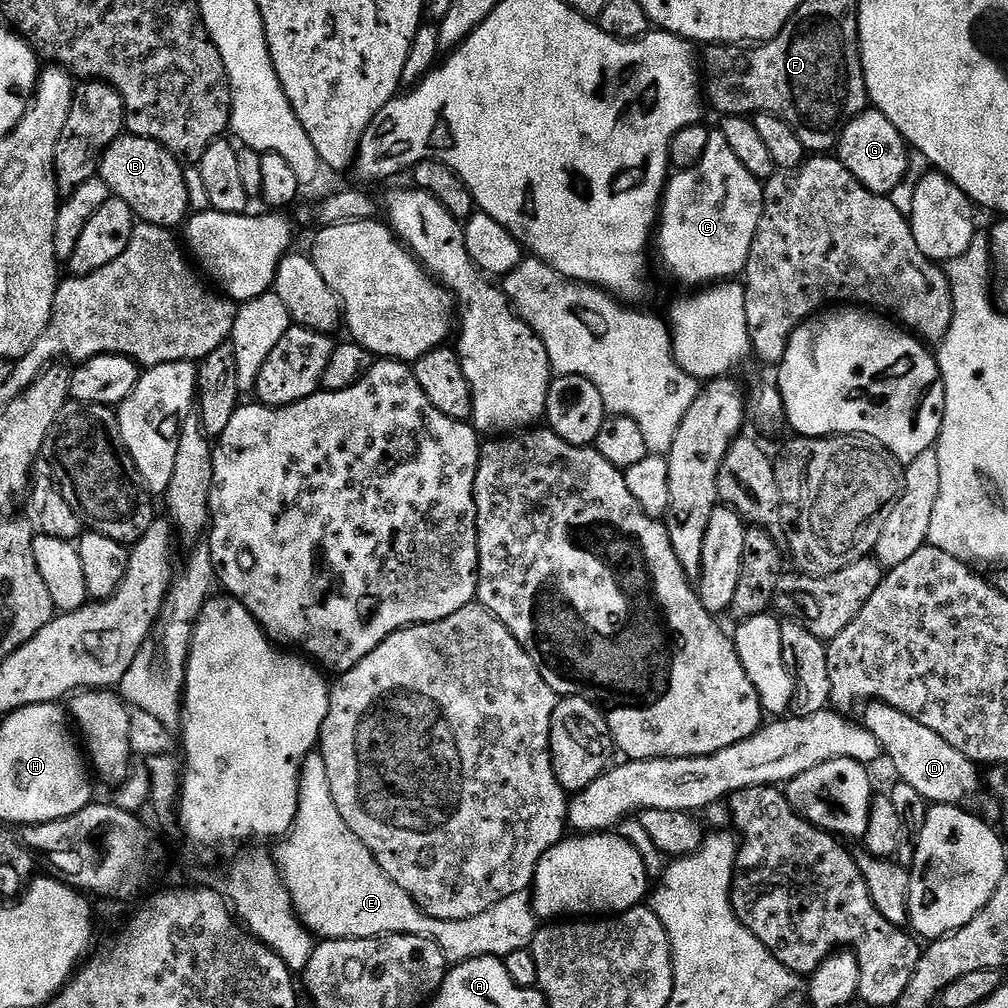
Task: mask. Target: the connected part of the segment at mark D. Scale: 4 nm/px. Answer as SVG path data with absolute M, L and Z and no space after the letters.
M872 702L862 717L864 727L878 738L881 753L892 763L892 768L897 772L903 783L914 786L922 798L938 804L963 805L967 796L972 796L982 788L982 772L975 760L968 760L966 754L954 750L946 738L934 734L927 726L922 726L910 714L902 714L902 710L894 710L889 704Z

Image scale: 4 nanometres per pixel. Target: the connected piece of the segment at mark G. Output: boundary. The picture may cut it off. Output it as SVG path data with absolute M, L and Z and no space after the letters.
M865 110L857 114L842 130L838 145L838 159L866 190L879 196L891 197L894 186L902 182L909 175L908 157L909 145L904 135L886 118L886 114L875 110Z

